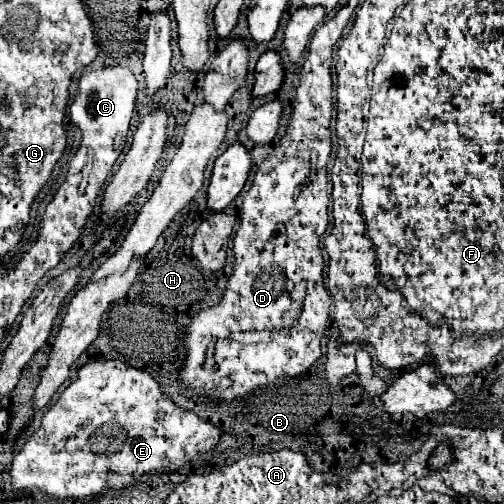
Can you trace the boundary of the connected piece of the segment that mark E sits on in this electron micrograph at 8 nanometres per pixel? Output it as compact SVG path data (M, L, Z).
M92 360L78 368L76 380L60 394L58 402L44 414L40 428L28 438L18 454L14 454L10 468L10 482L14 490L36 490L44 496L64 500L74 498L90 502L106 490L122 490L144 476L158 472L176 472L186 464L196 464L208 458L218 444L220 430L200 420L194 412L178 408L170 402L158 382L120 360Z

